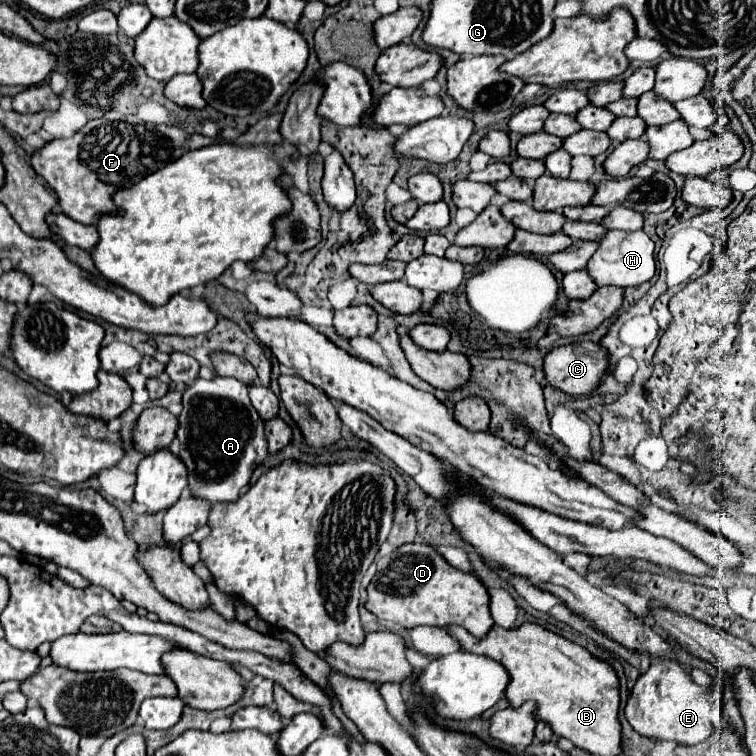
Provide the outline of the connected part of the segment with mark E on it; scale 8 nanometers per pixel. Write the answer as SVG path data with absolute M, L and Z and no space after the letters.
M653 661L647 673L643 673L625 707L627 721L631 727L651 739L669 739L679 745L697 745L705 741L711 733L711 711L713 707L717 710L717 719L721 719L723 710L723 685L724 682L719 676L708 686L699 686L693 683L689 673L683 665L677 661Z

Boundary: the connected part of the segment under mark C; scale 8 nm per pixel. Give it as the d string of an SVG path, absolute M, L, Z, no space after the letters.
M583 341L583 343L569 343L569 345L559 345L559 347L551 349L545 355L543 371L545 371L545 379L551 387L555 387L567 395L579 397L579 395L589 395L595 391L601 375L607 369L607 363L609 363L609 359L607 359L607 353L603 347L599 347L593 341Z

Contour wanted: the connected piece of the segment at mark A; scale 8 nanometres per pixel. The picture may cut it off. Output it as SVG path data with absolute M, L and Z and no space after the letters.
M215 377L211 381L195 379L183 393L179 423L179 457L189 473L191 495L209 503L237 501L241 489L249 485L255 463L261 463L269 455L263 421L249 401L249 387L233 377Z

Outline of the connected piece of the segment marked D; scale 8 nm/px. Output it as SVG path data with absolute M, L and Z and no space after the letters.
M407 543L397 547L391 555L381 557L377 561L377 573L367 587L367 595L367 611L377 615L377 619L395 621L405 629L417 625L461 625L471 635L483 637L493 627L485 585L475 575L449 565L431 545Z

